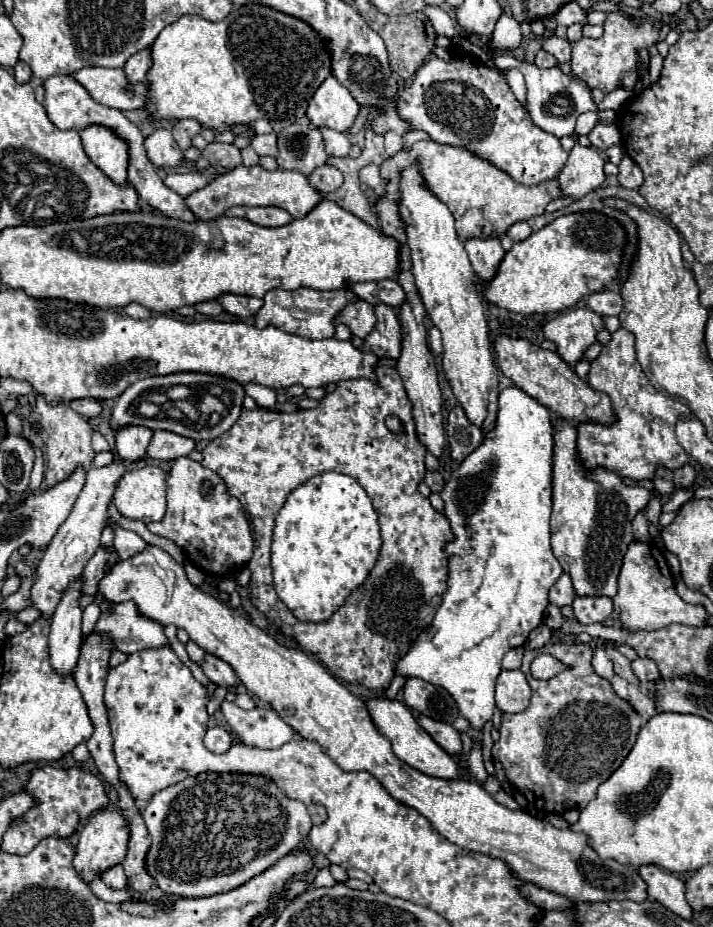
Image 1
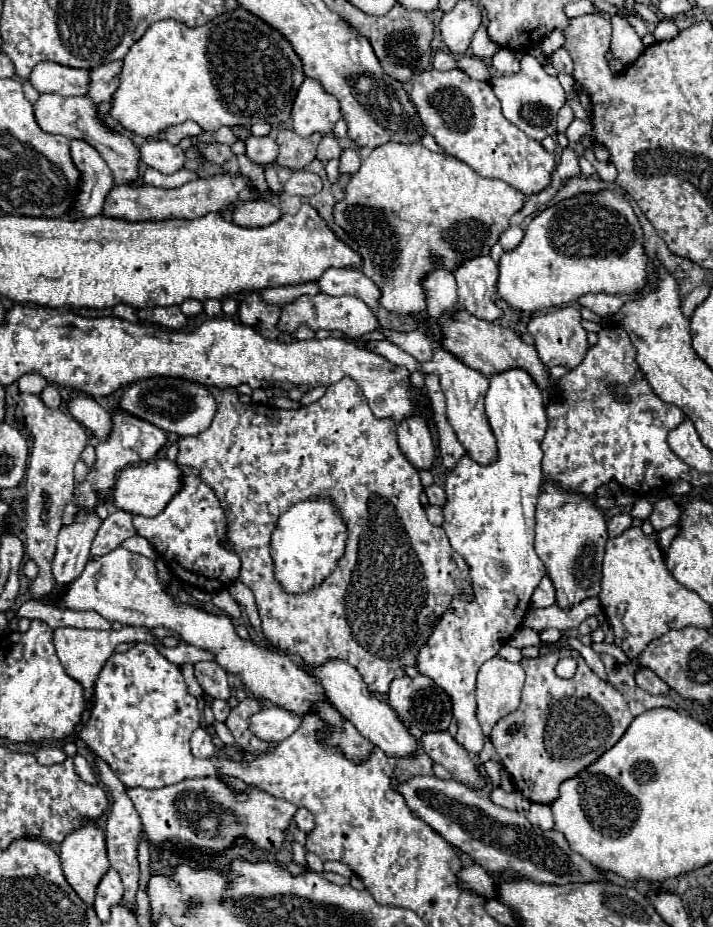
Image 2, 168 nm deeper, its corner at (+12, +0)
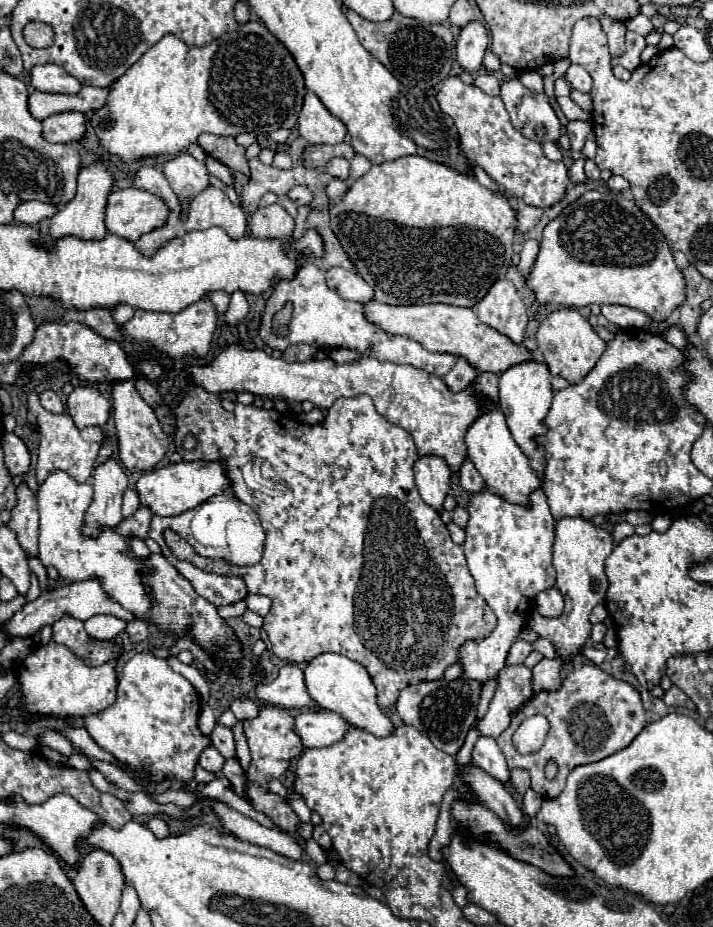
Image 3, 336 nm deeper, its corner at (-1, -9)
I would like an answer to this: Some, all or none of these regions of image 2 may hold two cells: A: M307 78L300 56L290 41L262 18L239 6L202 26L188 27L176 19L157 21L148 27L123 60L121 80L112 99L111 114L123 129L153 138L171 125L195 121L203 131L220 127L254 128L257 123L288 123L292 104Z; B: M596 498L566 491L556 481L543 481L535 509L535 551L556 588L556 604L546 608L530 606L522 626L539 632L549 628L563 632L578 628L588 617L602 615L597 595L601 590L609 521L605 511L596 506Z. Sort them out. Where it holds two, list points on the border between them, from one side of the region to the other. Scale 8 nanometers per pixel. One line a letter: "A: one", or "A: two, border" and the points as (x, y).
A: one
B: two, border (596, 596), (584, 598), (571, 606), (562, 607), (556, 604)

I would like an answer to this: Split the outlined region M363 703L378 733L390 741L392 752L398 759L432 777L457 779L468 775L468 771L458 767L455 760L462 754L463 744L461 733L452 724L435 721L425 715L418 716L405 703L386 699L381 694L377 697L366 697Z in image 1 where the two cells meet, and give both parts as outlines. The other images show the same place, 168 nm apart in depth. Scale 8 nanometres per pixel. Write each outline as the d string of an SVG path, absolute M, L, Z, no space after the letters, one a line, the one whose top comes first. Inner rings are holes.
M366 697L363 699L364 708L370 716L370 720L378 733L383 735L390 741L392 746L392 752L394 755L404 761L404 763L418 769L418 771L424 773L425 775L430 775L432 777L440 777L441 779L457 779L468 775L467 770L461 769L456 763L455 757L448 755L430 735L427 731L424 731L422 727L418 724L418 715L412 712L405 703L399 703L399 701L386 699L386 697Z
M425 715L418 716L418 724L428 735L448 753L451 757L459 757L462 754L463 744L461 733L459 733L452 724L442 723L425 717Z

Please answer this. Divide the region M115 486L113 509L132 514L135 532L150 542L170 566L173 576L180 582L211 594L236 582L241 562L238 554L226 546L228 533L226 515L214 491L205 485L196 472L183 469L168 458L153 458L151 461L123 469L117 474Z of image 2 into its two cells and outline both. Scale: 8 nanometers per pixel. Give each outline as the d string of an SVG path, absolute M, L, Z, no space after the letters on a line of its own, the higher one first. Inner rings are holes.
M153 458L151 461L141 462L137 465L130 465L123 469L115 481L113 509L126 511L133 515L143 517L155 517L166 508L175 493L179 491L183 468L170 459Z
M188 469L183 470L180 484L179 491L155 517L133 515L135 532L150 542L180 582L213 594L236 582L240 557L226 546L228 521L214 491L196 472Z

